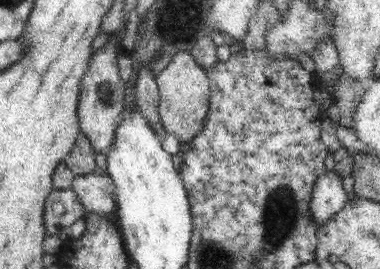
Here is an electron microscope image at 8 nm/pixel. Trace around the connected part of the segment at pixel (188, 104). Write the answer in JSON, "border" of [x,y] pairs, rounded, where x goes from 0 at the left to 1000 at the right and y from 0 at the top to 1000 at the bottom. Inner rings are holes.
{"border":[[[500,193],[466,197],[445,245],[411,279],[424,379],[418,428],[434,498],[461,502],[489,546],[534,472],[553,387],[553,297]]]}

